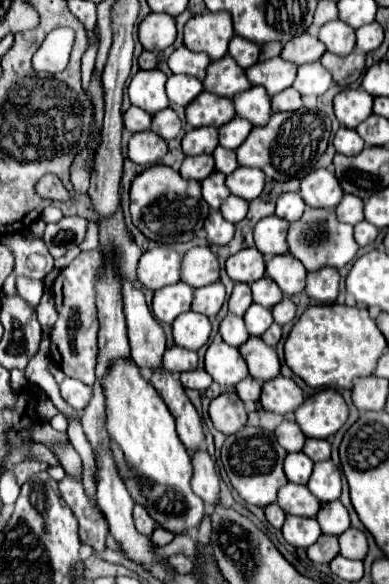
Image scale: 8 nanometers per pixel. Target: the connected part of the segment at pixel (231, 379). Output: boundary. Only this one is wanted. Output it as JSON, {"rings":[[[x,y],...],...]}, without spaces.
{"rings":[[[215,338],[205,352],[205,370],[211,374],[213,382],[221,386],[235,386],[239,380],[247,378],[247,364],[237,348]]]}

